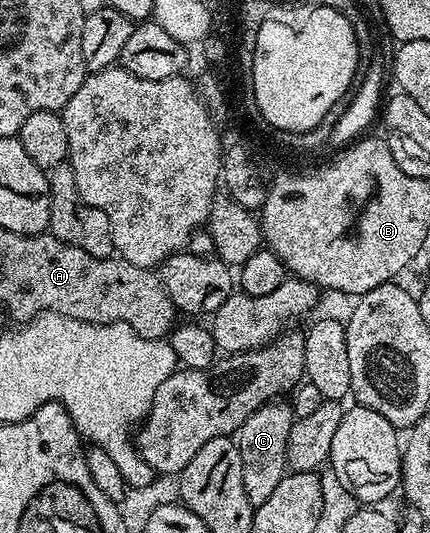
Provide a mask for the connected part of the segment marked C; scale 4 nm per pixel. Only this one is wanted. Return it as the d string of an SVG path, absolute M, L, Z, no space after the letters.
M289 400L270 401L257 409L239 427L236 440L240 451L240 467L244 470L244 491L254 506L266 502L272 491L284 479L288 472L288 435L292 431L296 418Z

